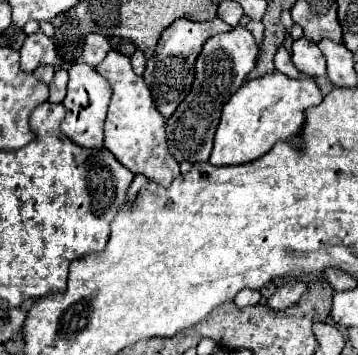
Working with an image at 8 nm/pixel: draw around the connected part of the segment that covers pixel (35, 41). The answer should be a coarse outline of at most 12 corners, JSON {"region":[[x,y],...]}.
{"region":[[40,29],[26,37],[20,67],[66,67],[54,41]]}

